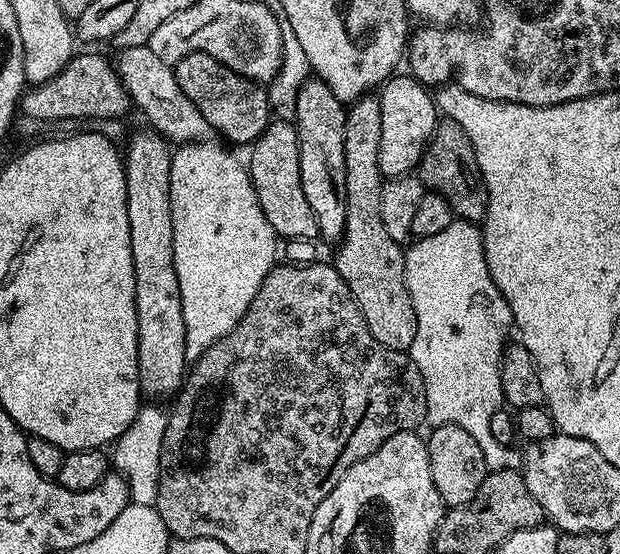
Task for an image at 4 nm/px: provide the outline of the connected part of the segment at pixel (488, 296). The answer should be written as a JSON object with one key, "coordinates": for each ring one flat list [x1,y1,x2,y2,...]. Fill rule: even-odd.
{"coordinates":[[456,218,444,226,440,234,414,240,409,247,404,252,406,285,416,310,416,338,408,354,416,362,424,382,425,423,430,428,444,426,442,420,446,420,446,408,501,409,504,401,500,386,500,362,502,351,512,336,514,319,504,294,500,294,496,282,492,282,492,274,484,258,481,227,477,223]]}

